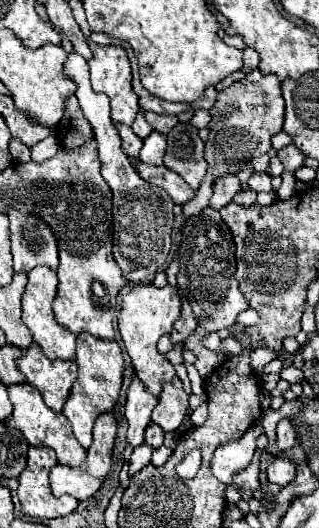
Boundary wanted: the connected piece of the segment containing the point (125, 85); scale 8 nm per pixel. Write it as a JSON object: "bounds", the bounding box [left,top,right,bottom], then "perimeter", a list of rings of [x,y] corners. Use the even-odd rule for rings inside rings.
{"bounds":[88,40,138,126],"perimeter":[[[88,40],[88,46],[94,54],[90,64],[90,82],[92,82],[92,90],[94,92],[102,92],[110,98],[110,108],[112,108],[112,120],[118,124],[126,124],[132,126],[136,114],[138,114],[138,96],[134,94],[130,80],[132,80],[132,72],[130,72],[130,62],[126,52],[120,46],[98,46],[94,42]]]}

